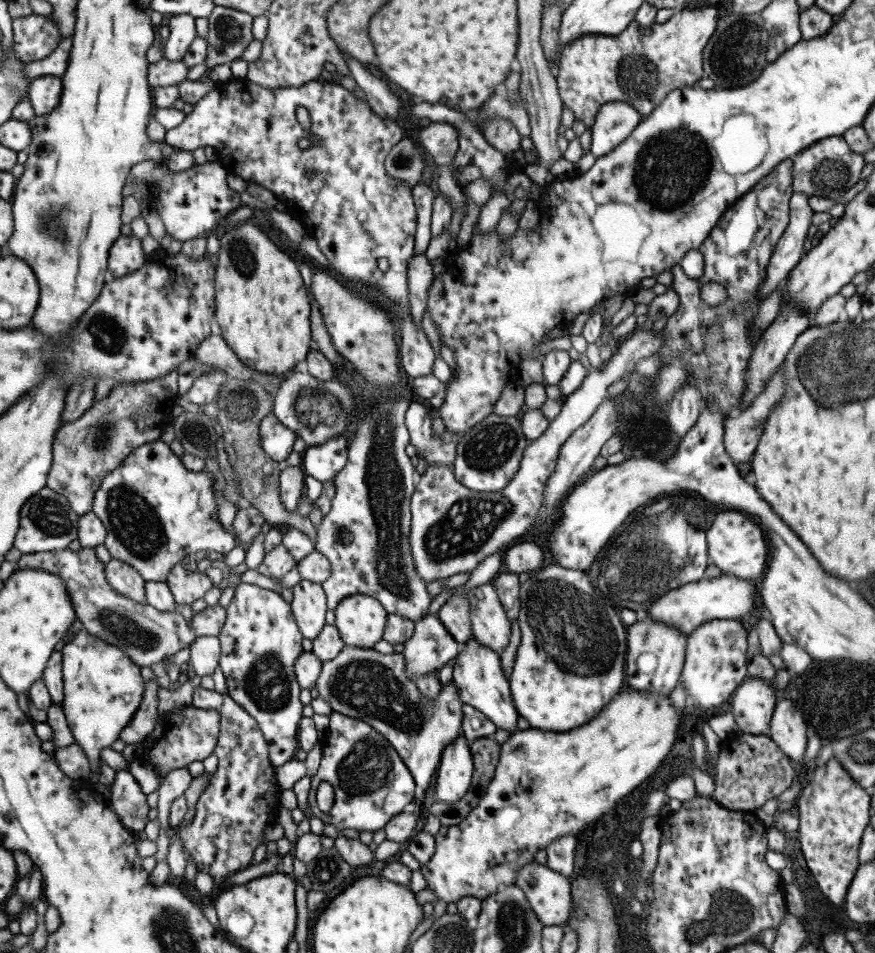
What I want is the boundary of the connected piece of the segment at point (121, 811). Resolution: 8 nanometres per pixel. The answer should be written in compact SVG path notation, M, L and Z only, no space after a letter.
M117 770L110 786L110 812L117 814L121 825L133 834L143 831L147 823L148 805L137 782L128 770Z

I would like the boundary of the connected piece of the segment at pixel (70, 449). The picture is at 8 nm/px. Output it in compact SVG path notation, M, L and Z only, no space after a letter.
M175 370L160 379L122 382L102 400L91 402L83 415L59 425L52 442L52 461L46 487L65 497L77 515L91 511L93 494L101 479L112 471L134 448L157 441L178 398Z

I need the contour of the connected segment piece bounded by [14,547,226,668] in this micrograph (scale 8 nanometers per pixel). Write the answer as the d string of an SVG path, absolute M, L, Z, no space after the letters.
M80 547L79 550L53 550L23 554L14 563L15 568L43 570L60 576L65 585L75 618L83 628L98 639L112 644L126 652L131 660L140 666L150 667L153 663L161 663L163 658L181 648L187 648L196 636L218 636L223 626L226 607L220 605L196 606L191 625L187 627L179 612L155 610L148 604L137 604L127 596L117 594L104 577L104 563L97 560L91 548Z

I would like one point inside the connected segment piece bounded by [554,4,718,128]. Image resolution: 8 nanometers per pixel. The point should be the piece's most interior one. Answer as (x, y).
(639, 66)

